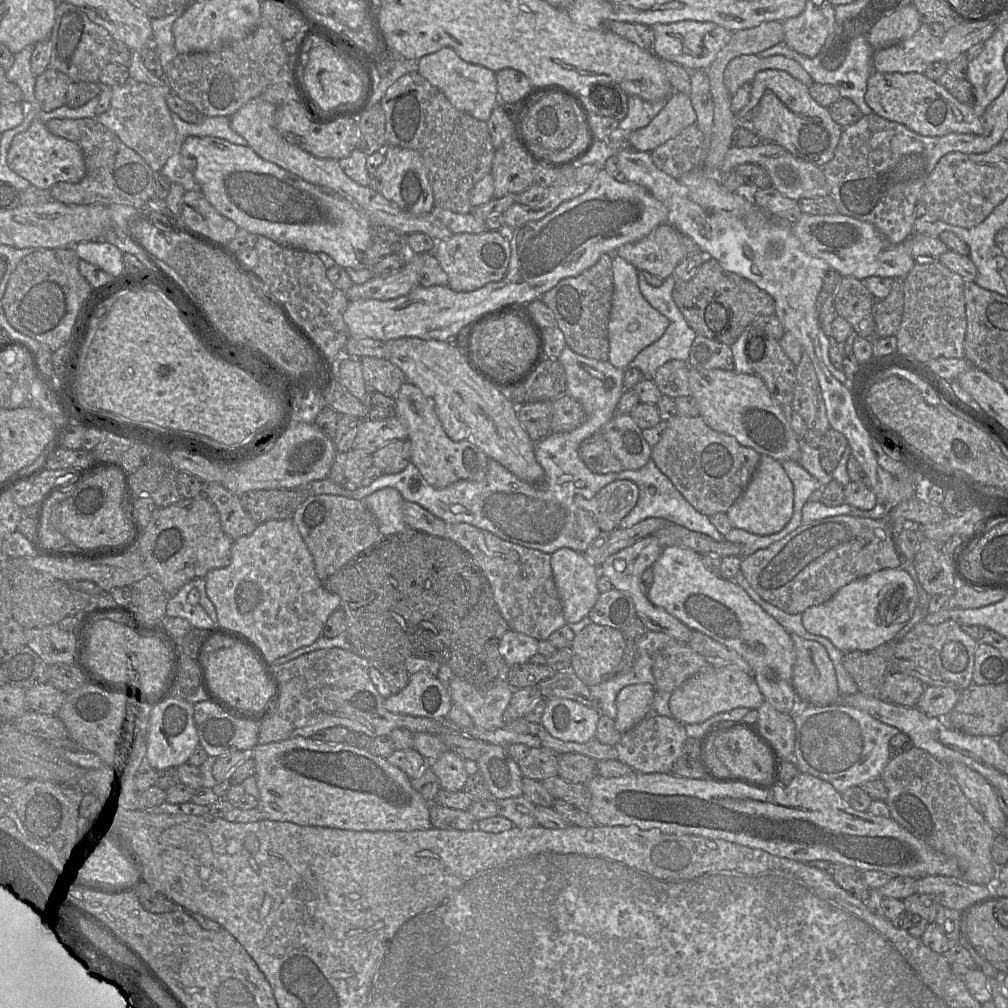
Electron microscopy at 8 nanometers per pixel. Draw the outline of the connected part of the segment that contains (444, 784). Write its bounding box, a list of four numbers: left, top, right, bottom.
[428,750,469,791]

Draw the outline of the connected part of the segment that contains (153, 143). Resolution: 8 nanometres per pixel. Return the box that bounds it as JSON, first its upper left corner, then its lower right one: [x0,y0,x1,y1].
[96,78,176,171]

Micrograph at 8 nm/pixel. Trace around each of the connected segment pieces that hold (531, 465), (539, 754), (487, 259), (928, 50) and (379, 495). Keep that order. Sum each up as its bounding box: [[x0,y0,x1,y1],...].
[[381,337,545,485],[520,748,559,781],[433,230,511,291],[873,12,1007,73],[362,487,407,535]]

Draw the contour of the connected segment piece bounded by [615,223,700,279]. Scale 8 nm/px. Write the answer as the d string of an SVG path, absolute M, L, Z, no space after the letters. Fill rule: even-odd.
M663 223L643 239L620 246L615 253L637 270L666 279L680 262L697 252L699 247L692 239Z

